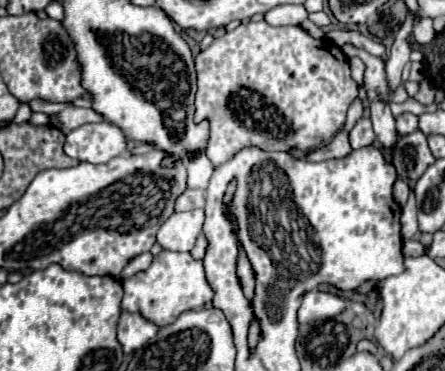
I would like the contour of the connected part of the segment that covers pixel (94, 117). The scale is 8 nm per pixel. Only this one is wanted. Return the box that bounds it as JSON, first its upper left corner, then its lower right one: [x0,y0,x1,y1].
[29,99,104,133]

